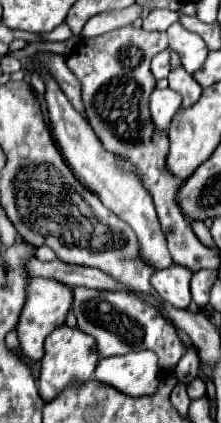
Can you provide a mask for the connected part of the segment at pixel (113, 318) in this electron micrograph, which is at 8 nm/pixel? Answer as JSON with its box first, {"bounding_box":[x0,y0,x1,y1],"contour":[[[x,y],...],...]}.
{"bounding_box":[73,287,185,371],"contour":[[[73,287],[73,311],[77,317],[77,327],[87,335],[93,335],[101,357],[125,355],[131,351],[151,349],[159,357],[159,365],[165,371],[173,371],[177,361],[185,353],[185,345],[177,337],[171,323],[163,319],[155,305],[129,295],[123,291],[99,291],[89,287]]]}

